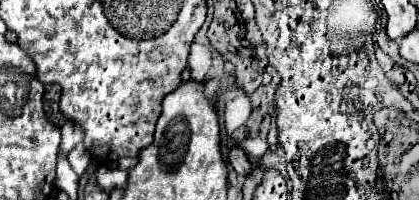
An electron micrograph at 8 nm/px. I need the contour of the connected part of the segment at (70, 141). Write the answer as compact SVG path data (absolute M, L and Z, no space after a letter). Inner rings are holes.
M67 121L63 127L61 127L61 149L63 153L67 155L69 149L73 149L83 137L81 137L81 125L73 123L73 121Z

